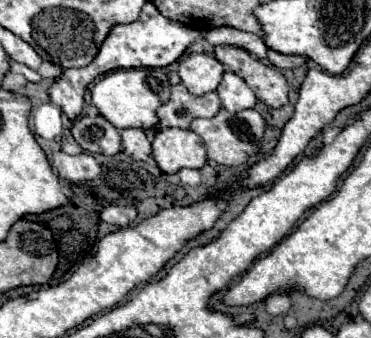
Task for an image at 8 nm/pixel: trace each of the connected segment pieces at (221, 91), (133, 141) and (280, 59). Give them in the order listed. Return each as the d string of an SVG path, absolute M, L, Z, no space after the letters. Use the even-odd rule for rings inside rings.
M232 72L224 74L216 92L228 112L248 110L248 108L254 108L254 104L256 104L256 94L252 92L252 88L240 76L236 76Z
M134 128L120 130L120 136L122 136L122 150L130 158L134 158L134 160L148 160L150 158L152 144L142 130L134 130Z
M268 50L268 60L276 68L296 68L296 66L302 66L306 62L304 56L286 56L286 54L280 54L276 50Z

